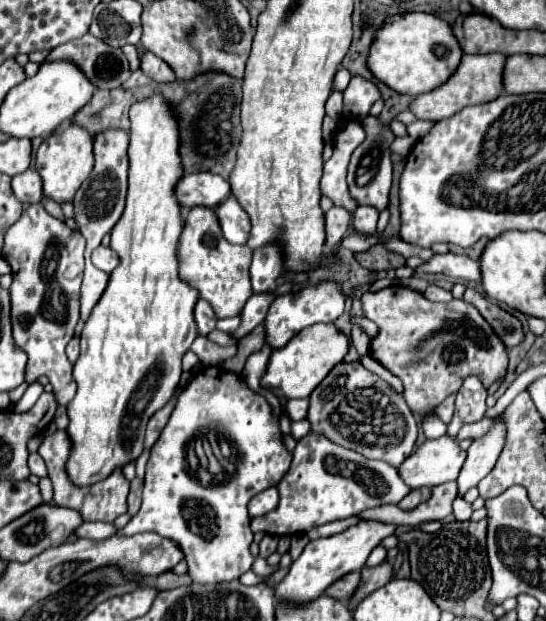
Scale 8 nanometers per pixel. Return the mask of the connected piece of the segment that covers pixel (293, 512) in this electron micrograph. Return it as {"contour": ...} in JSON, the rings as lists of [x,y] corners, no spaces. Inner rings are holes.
{"contour":[[[306,434],[302,440],[298,440],[292,456],[292,466],[278,484],[278,508],[266,516],[252,518],[252,532],[264,532],[272,536],[306,532],[310,528],[354,516],[366,508],[398,504],[412,490],[402,482],[398,468],[382,460],[362,458],[358,452],[346,450],[322,434]]]}

